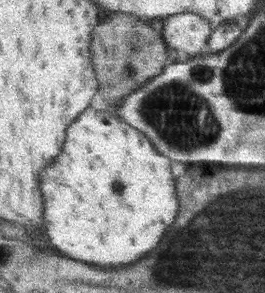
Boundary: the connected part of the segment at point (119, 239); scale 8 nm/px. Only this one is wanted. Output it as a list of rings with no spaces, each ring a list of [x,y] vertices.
[[[89,107],[71,123],[65,149],[55,163],[43,171],[42,184],[43,200],[46,201],[43,220],[46,221],[47,244],[74,260],[104,269],[135,264],[147,252],[156,249],[178,218],[181,206],[170,157],[163,156],[144,132],[119,119],[107,108],[96,111]]]

